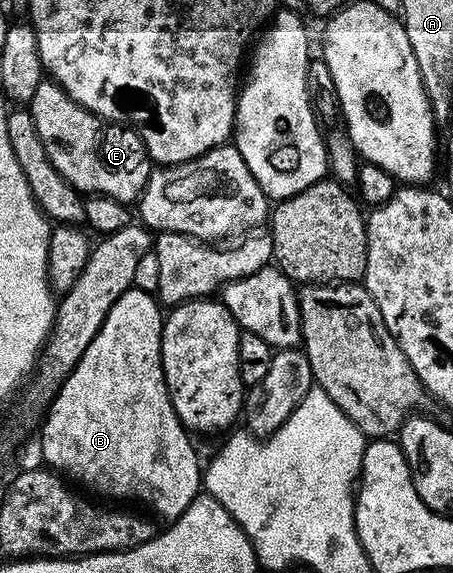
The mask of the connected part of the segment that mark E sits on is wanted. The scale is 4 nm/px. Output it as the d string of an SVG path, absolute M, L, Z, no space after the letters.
M50 80L37 84L37 92L33 92L29 109L33 116L33 124L37 127L37 136L41 136L41 144L45 144L49 160L53 160L53 168L57 168L57 172L61 172L61 176L65 176L65 180L69 180L69 184L73 184L73 188L80 194L103 195L113 201L131 204L143 193L153 163L148 158L143 139L136 130L104 122L93 112L81 108L81 104L74 102L56 82Z

